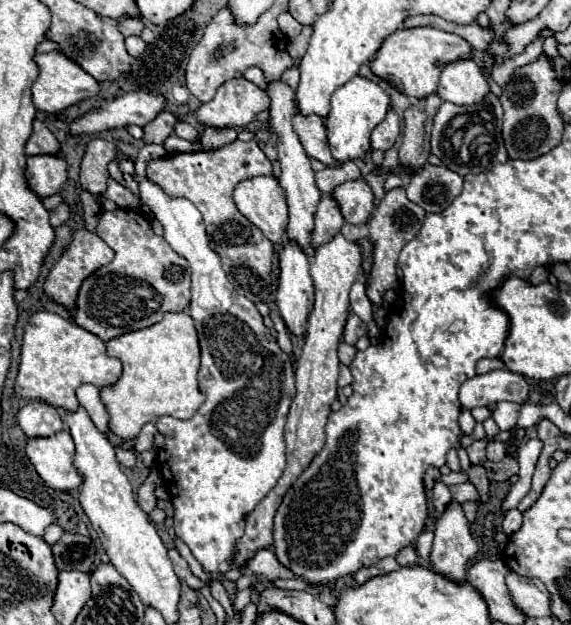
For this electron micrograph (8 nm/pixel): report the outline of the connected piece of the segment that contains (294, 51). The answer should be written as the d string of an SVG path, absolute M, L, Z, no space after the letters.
M304 27L302 33L300 33L298 37L288 39L288 53L290 53L290 57L292 57L292 61L294 61L296 67L298 67L300 59L302 59L302 55L306 53L306 47L308 47L308 39L310 39L310 35L312 35L312 27Z

